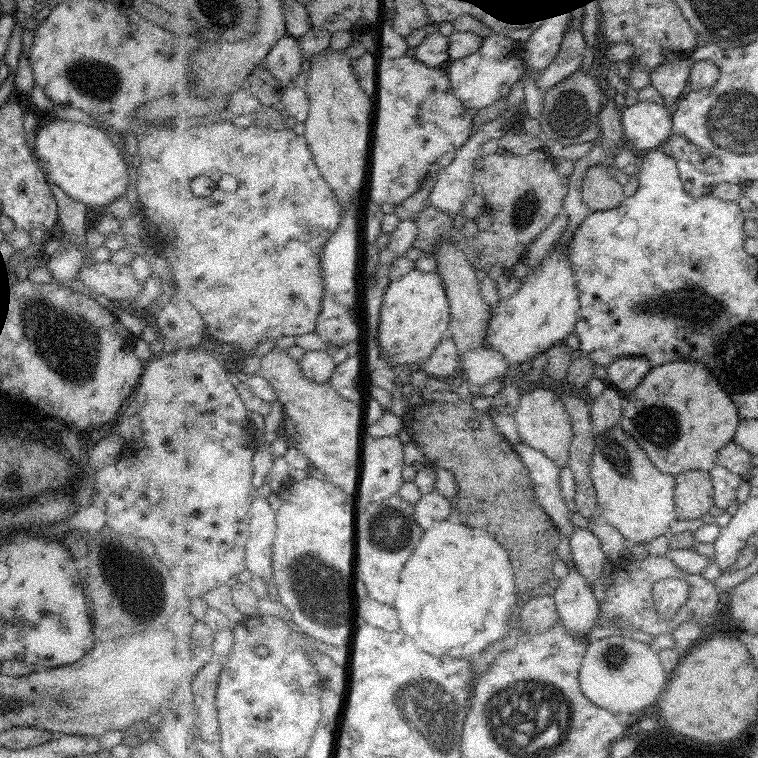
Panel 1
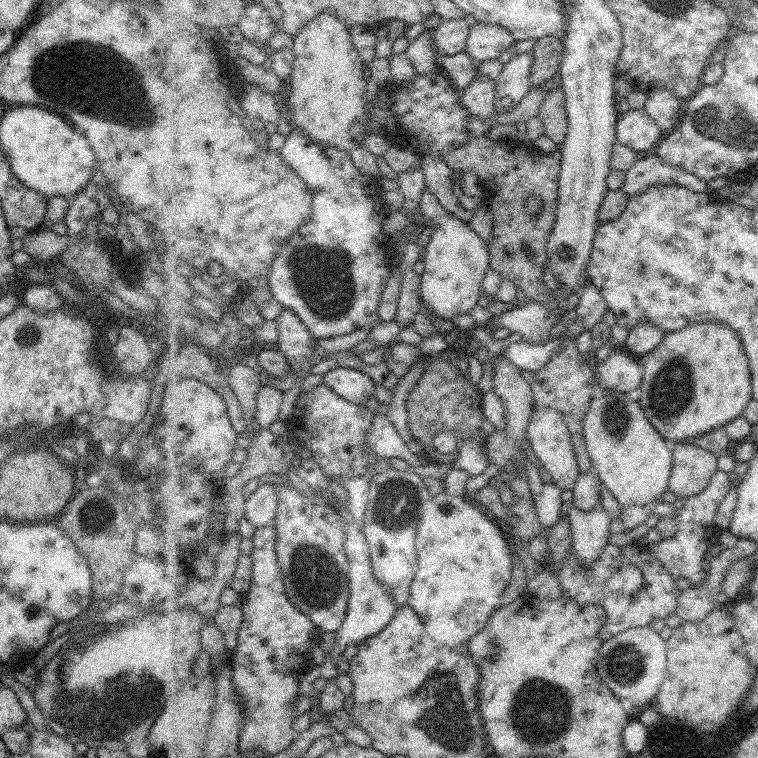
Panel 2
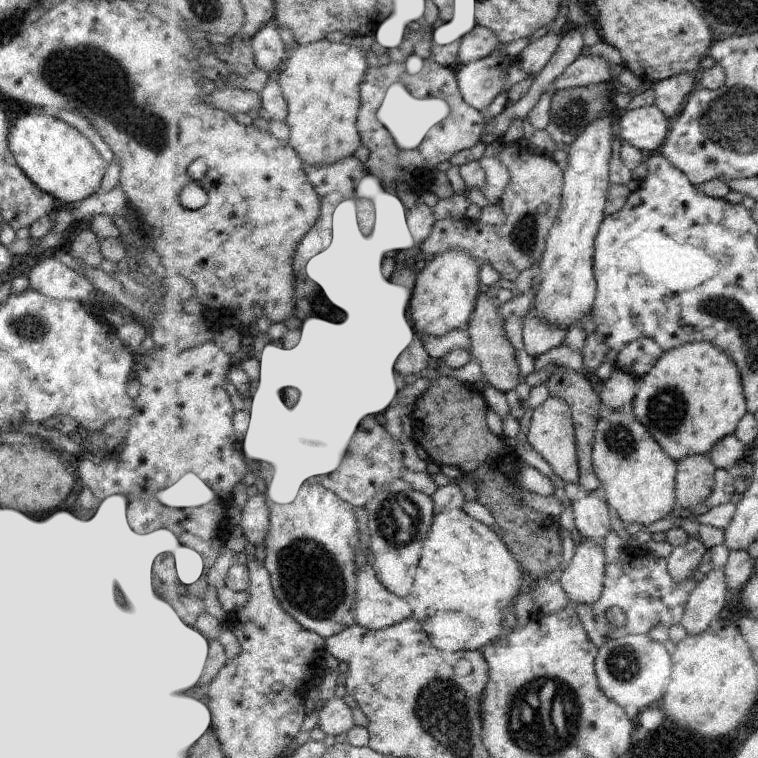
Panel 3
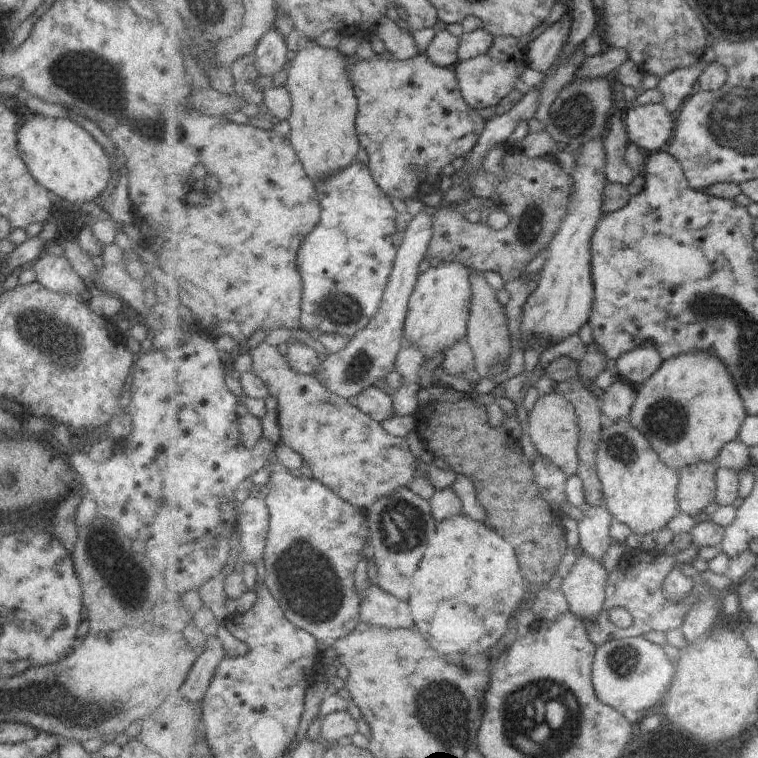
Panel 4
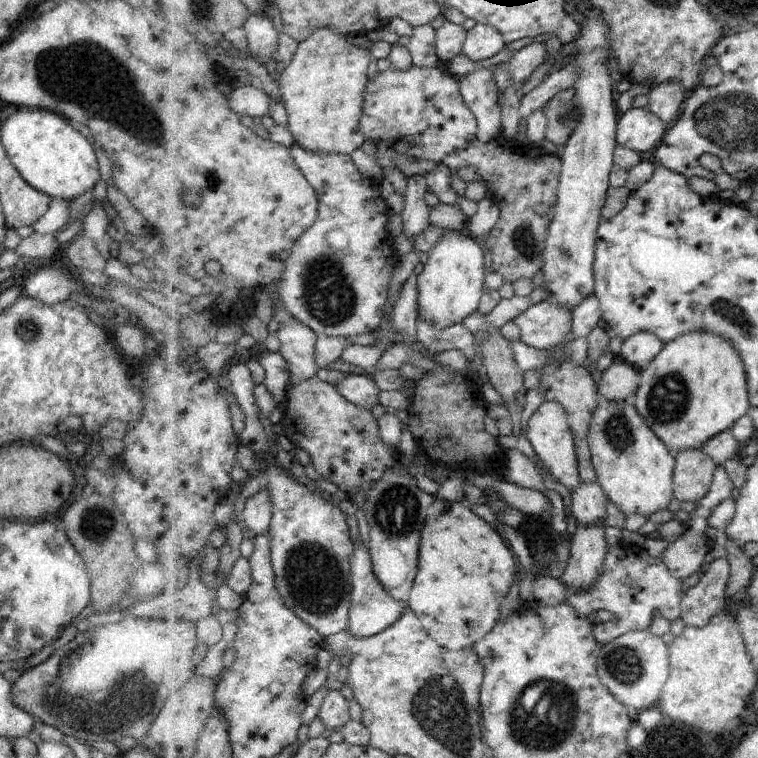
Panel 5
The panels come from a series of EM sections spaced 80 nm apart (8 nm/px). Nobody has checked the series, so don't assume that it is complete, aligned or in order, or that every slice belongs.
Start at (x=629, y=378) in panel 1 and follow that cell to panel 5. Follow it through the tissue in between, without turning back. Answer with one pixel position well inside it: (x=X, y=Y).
(x=641, y=350)

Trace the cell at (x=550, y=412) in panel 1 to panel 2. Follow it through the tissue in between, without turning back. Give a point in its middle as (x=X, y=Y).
(x=549, y=437)

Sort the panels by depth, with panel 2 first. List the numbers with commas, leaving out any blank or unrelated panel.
2, 5, 3, 4, 1

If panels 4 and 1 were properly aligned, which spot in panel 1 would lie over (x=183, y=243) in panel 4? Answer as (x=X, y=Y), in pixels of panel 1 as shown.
(x=196, y=245)

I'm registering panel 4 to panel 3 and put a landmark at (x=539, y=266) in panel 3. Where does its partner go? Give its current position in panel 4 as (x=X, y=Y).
(x=539, y=266)

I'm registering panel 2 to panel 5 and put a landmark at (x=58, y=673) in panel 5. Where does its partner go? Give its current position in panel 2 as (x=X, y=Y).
(x=58, y=673)

